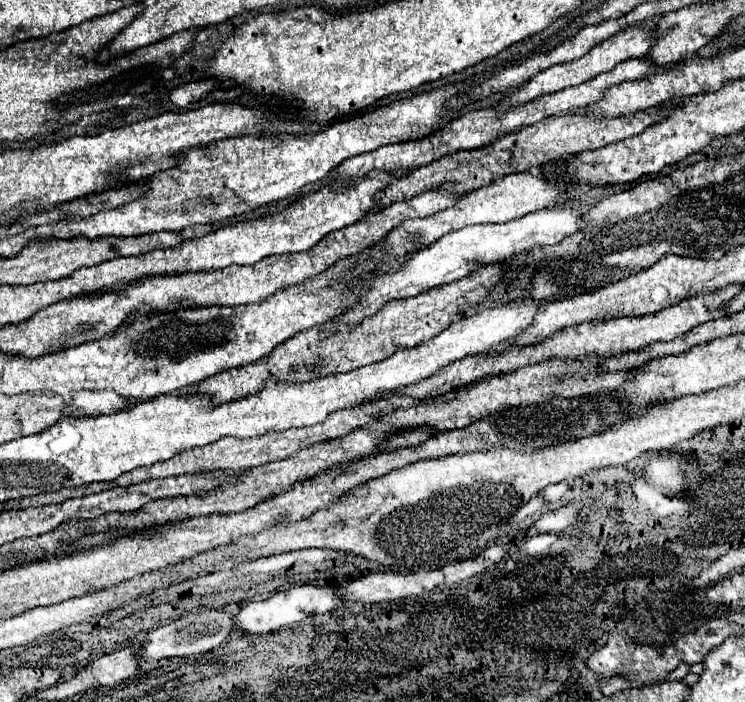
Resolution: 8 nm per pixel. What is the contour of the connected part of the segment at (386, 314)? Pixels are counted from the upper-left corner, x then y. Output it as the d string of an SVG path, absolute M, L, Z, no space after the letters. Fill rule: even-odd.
M492 265L476 271L474 275L468 275L456 283L448 283L444 287L436 287L434 291L426 291L416 297L400 299L386 303L376 315L364 319L358 327L338 327L334 335L326 337L324 331L330 331L330 323L324 323L322 327L312 327L308 331L302 331L300 335L294 335L288 339L288 343L282 343L272 351L268 359L260 359L260 363L252 363L248 367L240 367L236 371L224 371L220 375L212 375L196 385L192 385L188 395L208 395L214 405L222 405L234 399L242 399L248 395L254 395L254 391L260 391L264 383L272 377L280 383L292 383L292 381L308 381L322 375L332 375L340 371L352 371L362 365L370 365L376 361L386 359L386 355L392 355L400 347L414 347L420 345L440 331L444 331L454 315L462 315L468 307L478 305L490 287L498 281L502 265Z

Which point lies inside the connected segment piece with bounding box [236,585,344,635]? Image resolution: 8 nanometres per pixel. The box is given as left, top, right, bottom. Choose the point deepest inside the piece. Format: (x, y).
(285, 608)

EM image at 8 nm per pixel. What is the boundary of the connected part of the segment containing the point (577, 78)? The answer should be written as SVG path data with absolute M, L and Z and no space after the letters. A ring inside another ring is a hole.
M628 27L626 31L620 31L616 33L614 37L598 43L596 47L592 47L584 57L576 59L576 61L570 61L570 63L560 63L560 65L552 65L548 67L546 71L540 71L538 75L534 75L528 83L524 83L520 89L516 89L514 93L508 93L506 97L500 99L500 107L504 109L510 109L510 107L518 107L518 105L524 105L540 95L546 95L546 93L556 93L564 87L572 87L572 85L580 85L600 73L606 73L610 69L614 69L618 63L622 61L628 61L628 59L640 59L648 53L648 47L652 47L652 39L654 35L650 33L650 29L638 29L638 27Z

